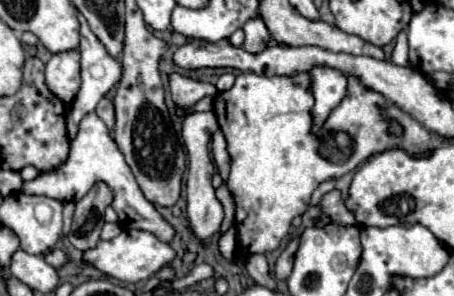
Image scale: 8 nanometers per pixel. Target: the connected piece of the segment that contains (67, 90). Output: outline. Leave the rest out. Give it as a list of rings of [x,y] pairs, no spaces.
[[[65,51],[65,53],[53,55],[45,67],[45,77],[47,77],[49,91],[55,97],[63,99],[65,105],[69,105],[75,99],[81,85],[79,53]]]

